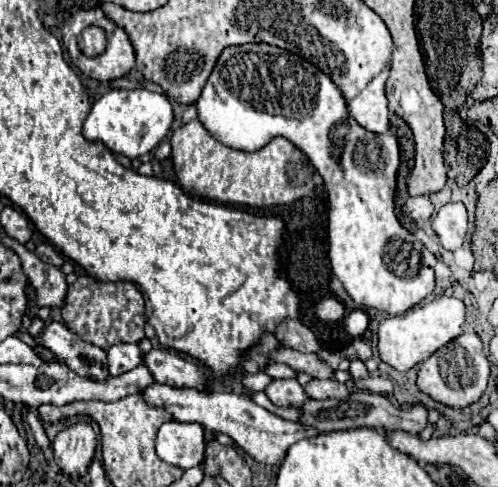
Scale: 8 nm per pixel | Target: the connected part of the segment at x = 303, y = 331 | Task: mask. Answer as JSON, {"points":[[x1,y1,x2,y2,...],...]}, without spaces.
{"points":[[292,318,284,320,276,328,274,336,278,338,278,342,282,342,282,346,298,350,298,352,304,352,304,354,318,352,318,348,320,348,316,336,300,320,292,320]]}

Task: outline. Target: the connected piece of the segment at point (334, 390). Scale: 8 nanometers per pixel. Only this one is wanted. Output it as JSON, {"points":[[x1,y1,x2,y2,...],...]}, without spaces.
{"points":[[312,378,308,384,306,384,306,394,314,400,326,400,326,398,346,398,350,392,344,384,336,382,336,380,316,380]]}

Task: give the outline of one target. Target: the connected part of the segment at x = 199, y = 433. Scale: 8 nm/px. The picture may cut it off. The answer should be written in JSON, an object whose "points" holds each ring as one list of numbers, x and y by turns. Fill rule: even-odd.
{"points":[[176,420,162,424,156,438,156,454,166,464,182,470,198,466,204,456,204,428]]}

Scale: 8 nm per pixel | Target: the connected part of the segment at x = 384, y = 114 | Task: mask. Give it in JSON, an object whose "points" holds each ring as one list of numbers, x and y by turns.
{"points":[[388,70,378,74,354,100,348,100,350,116,368,132,386,134,388,132,388,100,384,94,384,82]]}

